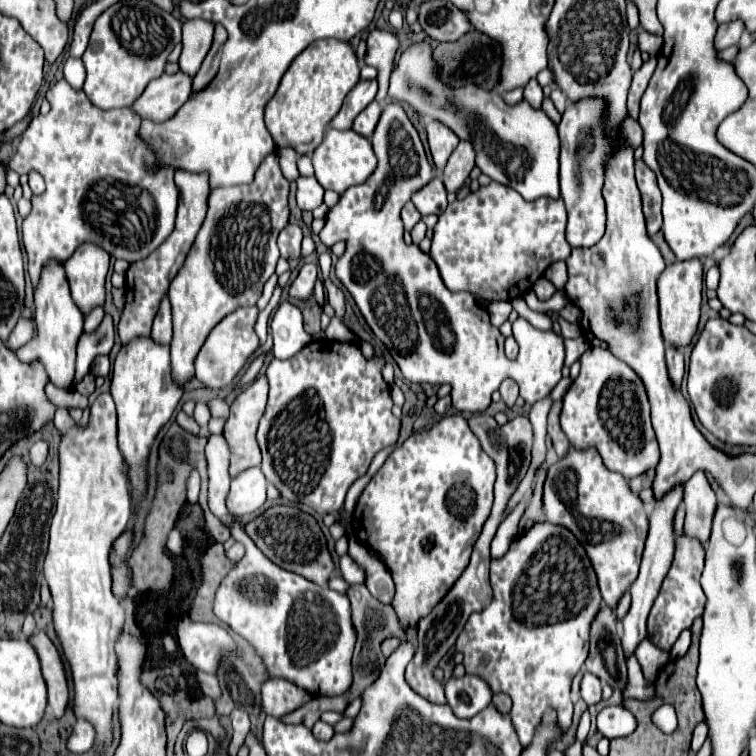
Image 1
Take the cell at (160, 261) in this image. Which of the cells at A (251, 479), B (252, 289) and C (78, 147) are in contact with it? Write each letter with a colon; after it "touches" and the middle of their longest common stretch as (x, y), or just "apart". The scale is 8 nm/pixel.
A: apart
B: touches (191, 244)
C: touches (174, 221)

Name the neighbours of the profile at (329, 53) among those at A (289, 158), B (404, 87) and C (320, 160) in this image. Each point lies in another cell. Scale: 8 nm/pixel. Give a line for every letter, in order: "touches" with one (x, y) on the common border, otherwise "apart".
A: touches (291, 147)
B: apart
C: touches (321, 141)

